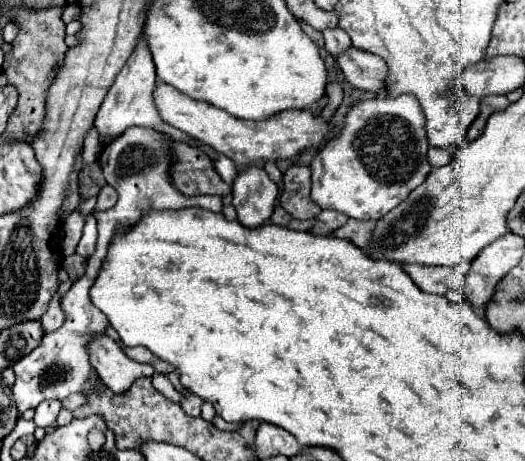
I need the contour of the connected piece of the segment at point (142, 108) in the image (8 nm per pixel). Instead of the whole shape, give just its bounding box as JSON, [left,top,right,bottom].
[95,32,195,146]

